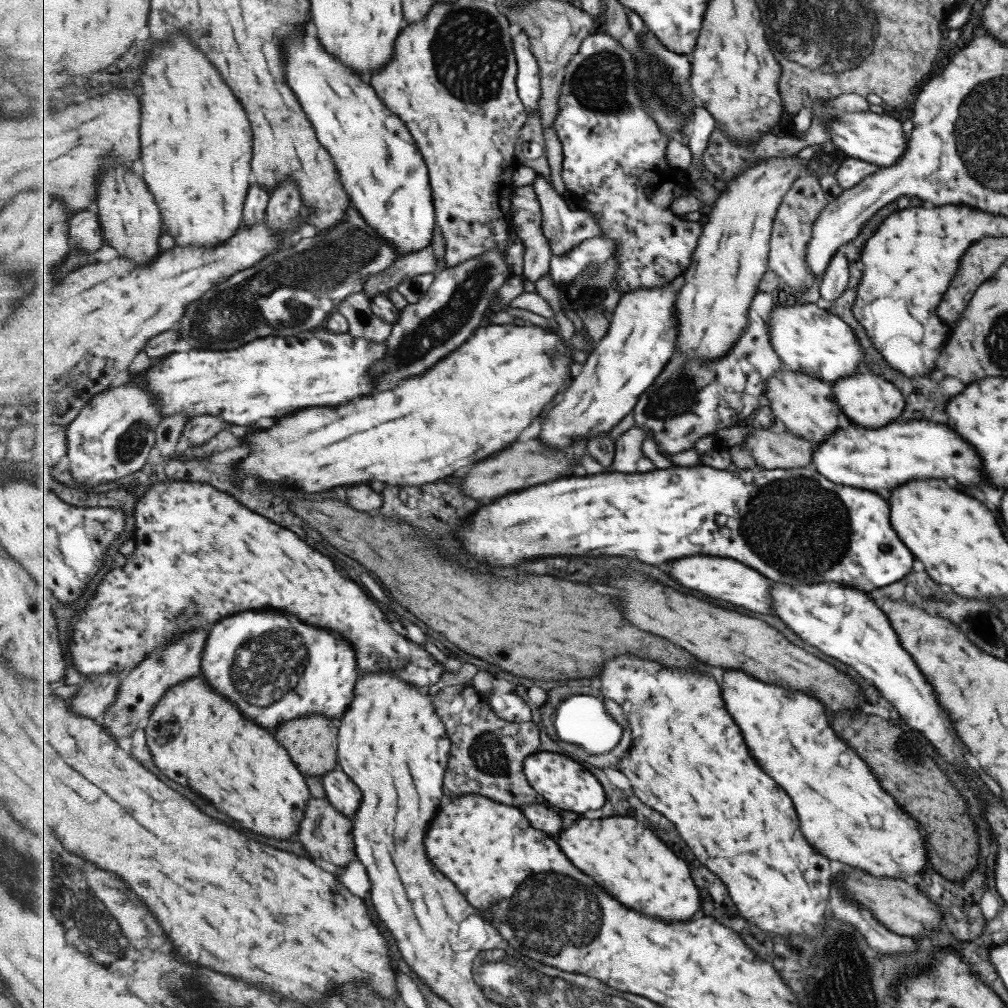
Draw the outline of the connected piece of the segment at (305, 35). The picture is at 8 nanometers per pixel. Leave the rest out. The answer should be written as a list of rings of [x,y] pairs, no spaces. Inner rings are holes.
[[[305,27],[285,39],[285,58],[288,61],[288,82],[296,92],[301,106],[312,120],[317,137],[332,153],[341,173],[344,189],[351,196],[352,205],[377,230],[382,238],[403,254],[416,253],[429,247],[436,221],[436,204],[428,165],[424,161],[413,133],[399,115],[389,109],[371,81],[365,80],[353,67],[329,53],[319,36],[311,36]]]

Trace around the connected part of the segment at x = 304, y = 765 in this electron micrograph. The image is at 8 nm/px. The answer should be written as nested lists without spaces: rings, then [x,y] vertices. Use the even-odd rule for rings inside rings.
[[[309,713],[289,720],[284,726],[277,728],[277,740],[289,751],[301,772],[316,778],[321,778],[329,771],[340,766],[338,756],[340,744],[340,725],[337,719],[323,713]]]

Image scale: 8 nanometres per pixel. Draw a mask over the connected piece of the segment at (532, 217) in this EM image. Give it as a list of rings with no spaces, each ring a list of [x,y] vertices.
[[[533,184],[516,187],[512,197],[512,224],[525,243],[524,276],[537,282],[550,274],[553,252],[544,236],[543,210]]]

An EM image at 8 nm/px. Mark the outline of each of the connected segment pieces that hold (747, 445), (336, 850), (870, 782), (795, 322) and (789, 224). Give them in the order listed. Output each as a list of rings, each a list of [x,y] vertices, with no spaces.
[[[750,428],[751,435],[745,437],[744,449],[763,465],[765,469],[801,468],[809,464],[811,444],[793,431],[773,432]]]
[[[327,798],[309,799],[308,810],[305,810],[298,836],[311,858],[323,862],[330,868],[347,867],[357,857],[356,844],[353,836],[353,817],[345,815]]]
[[[721,670],[719,682],[728,712],[740,725],[752,755],[769,776],[777,781],[792,796],[800,816],[805,836],[813,840],[813,848],[829,860],[843,862],[875,877],[897,878],[897,874],[919,874],[927,869],[927,850],[921,838],[917,820],[906,813],[892,796],[889,796],[872,775],[865,761],[853,754],[827,724],[825,708],[821,701],[799,689],[787,689],[767,684],[756,676],[741,670]]]
[[[815,303],[777,306],[773,309],[772,342],[785,366],[826,383],[853,375],[864,364],[862,348],[851,329],[846,321],[829,313],[826,308],[818,308]]]
[[[814,175],[799,177],[793,188],[784,196],[784,203],[774,222],[772,242],[770,244],[769,268],[775,271],[791,288],[801,288],[809,272],[805,263],[805,247],[811,239],[811,228],[817,214],[828,204],[829,194],[823,191]]]

